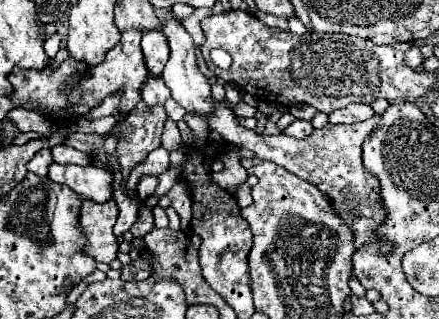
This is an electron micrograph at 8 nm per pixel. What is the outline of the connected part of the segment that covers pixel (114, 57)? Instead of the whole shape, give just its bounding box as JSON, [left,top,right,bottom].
[69,29,149,117]

